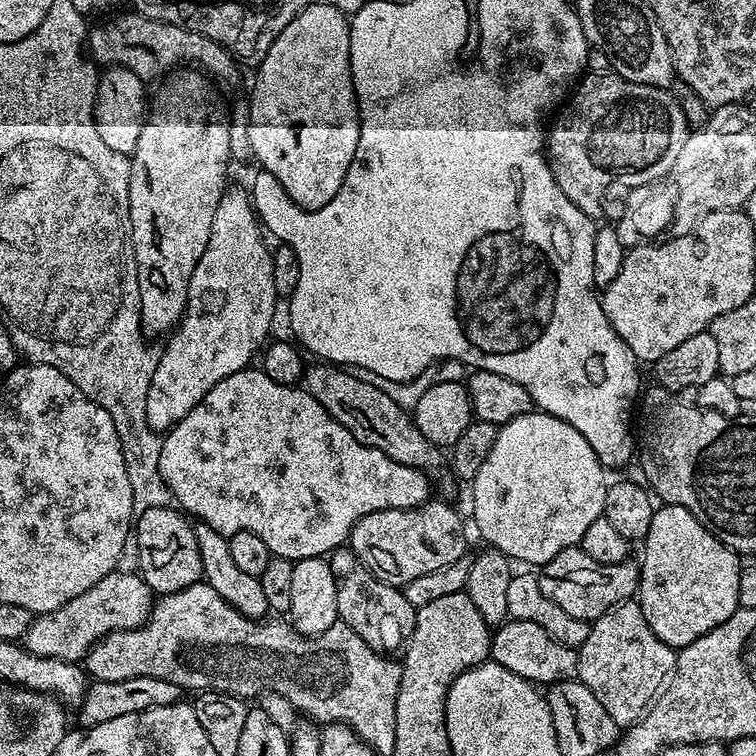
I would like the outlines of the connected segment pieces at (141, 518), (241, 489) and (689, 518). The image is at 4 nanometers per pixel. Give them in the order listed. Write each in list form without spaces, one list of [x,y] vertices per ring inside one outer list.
[[[172,506],[143,509],[134,520],[134,538],[138,542],[139,575],[144,577],[144,581],[153,593],[169,596],[178,590],[186,590],[186,586],[201,583],[204,567],[202,554],[198,554],[198,538],[193,521],[183,511]]]
[[[249,366],[242,369],[241,372],[230,374],[230,378],[222,378],[222,382],[218,382],[218,386],[214,386],[210,390],[210,394],[206,394],[202,398],[202,402],[198,402],[198,406],[194,406],[194,410],[190,410],[190,414],[186,414],[186,418],[182,418],[182,422],[178,422],[174,427],[168,429],[162,439],[162,458],[158,458],[158,470],[162,474],[166,486],[172,492],[173,501],[189,517],[208,524],[214,530],[218,530],[218,534],[226,537],[239,532],[258,534],[258,538],[262,538],[262,542],[266,542],[266,546],[272,551],[273,556],[281,556],[284,560],[293,562],[315,556],[327,557],[351,537],[352,527],[362,518],[366,518],[366,514],[374,514],[378,510],[387,508],[417,508],[419,504],[427,504],[430,500],[430,496],[428,496],[430,481],[423,472],[414,470],[410,466],[402,466],[398,462],[394,462],[394,458],[386,458],[386,454],[382,454],[382,450],[374,450],[370,446],[358,442],[358,438],[354,438],[354,434],[350,434],[350,430],[346,430],[346,426],[339,424],[303,387],[279,385],[256,366]]]
[[[661,503],[650,518],[650,530],[642,541],[644,557],[638,560],[640,586],[638,603],[646,618],[646,626],[666,642],[666,646],[681,650],[698,638],[722,625],[740,608],[738,602],[738,578],[742,560],[731,548],[727,548],[711,528],[702,526],[686,506]]]

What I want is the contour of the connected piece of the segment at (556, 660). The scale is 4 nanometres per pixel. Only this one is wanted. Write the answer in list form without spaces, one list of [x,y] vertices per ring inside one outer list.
[[[511,618],[505,620],[492,632],[490,656],[493,661],[535,686],[551,686],[560,680],[574,680],[578,676],[576,667],[580,658],[577,649],[562,646],[562,642],[550,638],[550,634],[546,634],[546,630],[534,622]]]

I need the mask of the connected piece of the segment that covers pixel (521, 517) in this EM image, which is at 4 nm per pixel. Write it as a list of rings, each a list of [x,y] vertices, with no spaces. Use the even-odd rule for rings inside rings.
[[[533,410],[499,425],[486,462],[482,462],[478,474],[470,481],[472,516],[476,519],[481,538],[485,540],[483,543],[513,562],[521,560],[535,566],[550,563],[564,549],[577,547],[586,529],[603,516],[609,485],[604,475],[606,469],[598,454],[594,454],[590,442],[586,442],[570,422],[562,422],[562,418]]]

